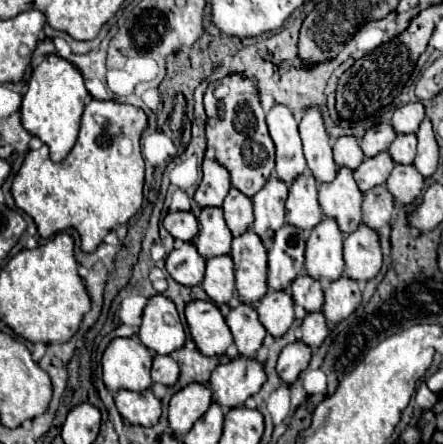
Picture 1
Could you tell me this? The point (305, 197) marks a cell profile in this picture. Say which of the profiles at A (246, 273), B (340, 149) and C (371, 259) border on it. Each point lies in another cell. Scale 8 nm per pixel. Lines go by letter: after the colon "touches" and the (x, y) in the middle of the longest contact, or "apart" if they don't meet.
A: apart
B: apart
C: apart

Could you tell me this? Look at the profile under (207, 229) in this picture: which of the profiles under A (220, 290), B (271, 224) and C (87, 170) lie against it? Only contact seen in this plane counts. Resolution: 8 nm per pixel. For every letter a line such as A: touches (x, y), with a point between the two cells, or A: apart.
A: touches (217, 255)
B: apart
C: apart

